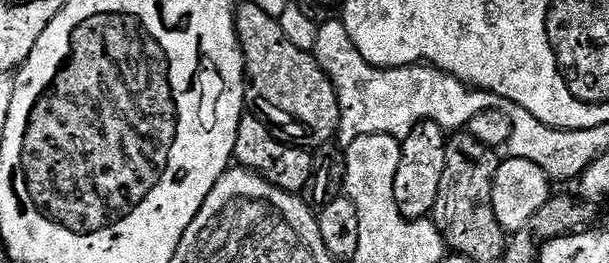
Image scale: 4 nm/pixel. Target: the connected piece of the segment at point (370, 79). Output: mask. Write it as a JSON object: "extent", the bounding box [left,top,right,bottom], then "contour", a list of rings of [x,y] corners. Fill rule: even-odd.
{"extent":[314,18,506,142],"contour":[[[329,18],[320,24],[314,55],[338,94],[338,136],[344,142],[370,134],[403,138],[424,120],[434,122],[445,133],[452,134],[467,129],[474,114],[482,114],[482,110],[491,108],[503,109],[506,104],[502,97],[481,92],[435,66],[418,63],[410,68],[375,68],[373,64],[367,64],[349,38],[348,26],[343,19]]]}

